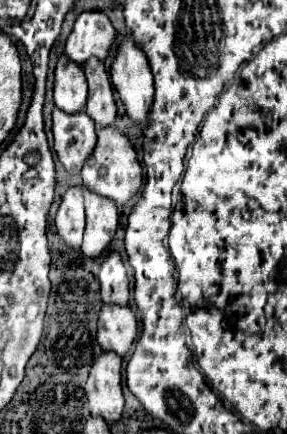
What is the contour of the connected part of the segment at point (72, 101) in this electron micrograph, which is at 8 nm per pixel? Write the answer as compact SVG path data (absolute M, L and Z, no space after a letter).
M59 56L55 68L55 86L53 86L55 106L65 112L79 112L85 108L87 98L87 80L81 64L73 64L69 56Z

